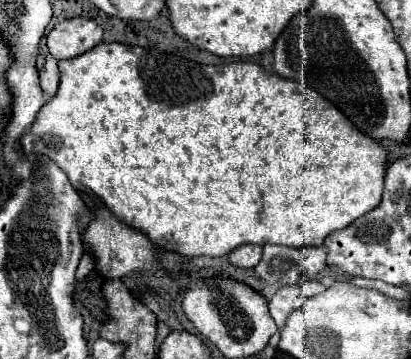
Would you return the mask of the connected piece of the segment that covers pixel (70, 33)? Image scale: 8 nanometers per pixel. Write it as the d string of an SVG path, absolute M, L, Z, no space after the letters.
M82 17L60 21L48 33L48 49L58 61L78 57L96 47L100 41L102 27L98 23L88 23Z

